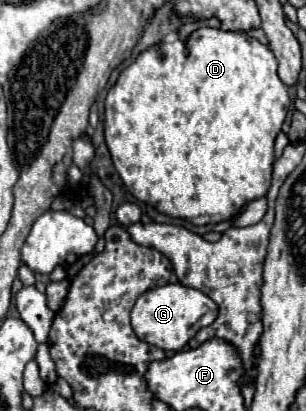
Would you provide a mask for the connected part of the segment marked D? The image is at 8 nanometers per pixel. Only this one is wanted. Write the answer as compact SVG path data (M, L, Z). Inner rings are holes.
M198 29L194 31L186 41L162 41L146 51L142 51L124 71L120 71L116 83L108 89L108 95L104 99L104 135L106 135L106 145L110 149L114 169L122 177L124 185L128 191L144 203L154 205L160 213L166 213L170 217L180 217L186 219L194 225L208 225L208 223L218 223L230 219L234 213L238 213L246 203L264 197L270 179L272 179L272 159L274 159L274 139L282 129L282 123L286 119L288 107L290 107L290 97L286 85L280 81L278 73L278 61L270 47L262 45L258 39L248 37L246 33L238 31L222 31L222 29Z

